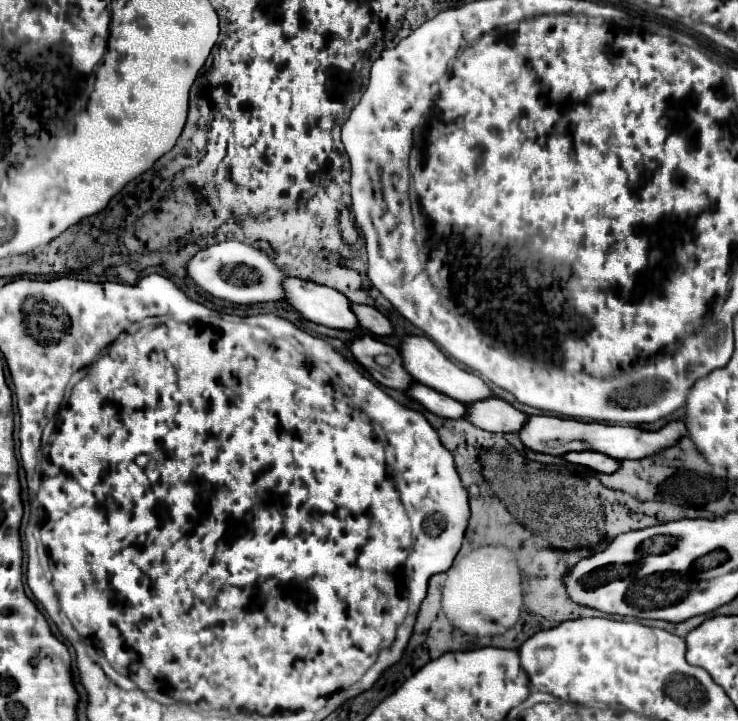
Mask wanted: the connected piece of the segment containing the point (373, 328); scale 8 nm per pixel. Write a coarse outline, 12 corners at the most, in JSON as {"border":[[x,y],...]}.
{"border":[[354,304],[364,330],[392,336],[392,322],[376,308]]}

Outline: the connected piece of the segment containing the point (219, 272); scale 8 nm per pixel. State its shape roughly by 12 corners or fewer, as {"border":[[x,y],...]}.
{"border":[[226,240],[188,276],[234,304],[284,300],[286,274],[266,252]]}

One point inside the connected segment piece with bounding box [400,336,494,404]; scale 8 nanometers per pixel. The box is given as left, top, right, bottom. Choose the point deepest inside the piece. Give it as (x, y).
(428, 365)

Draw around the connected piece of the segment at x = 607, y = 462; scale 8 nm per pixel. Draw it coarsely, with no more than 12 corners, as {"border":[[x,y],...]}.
{"border":[[570,452],[572,464],[604,474],[616,472],[620,462],[600,452]]}

